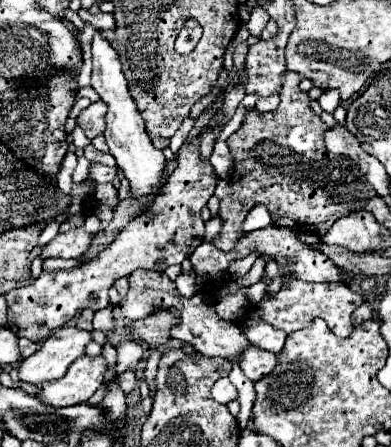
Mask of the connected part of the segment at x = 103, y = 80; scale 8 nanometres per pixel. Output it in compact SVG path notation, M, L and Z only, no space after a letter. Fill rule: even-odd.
M100 32L94 34L92 40L92 60L94 60L94 72L92 72L92 88L98 92L98 96L108 104L106 114L106 142L110 146L110 154L116 160L116 166L124 172L124 178L130 182L130 194L132 198L140 200L150 194L162 194L162 178L166 176L166 158L162 150L154 148L152 140L148 138L144 130L142 116L138 114L134 100L128 94L126 78L122 74L122 66L118 60L116 50L106 42Z

